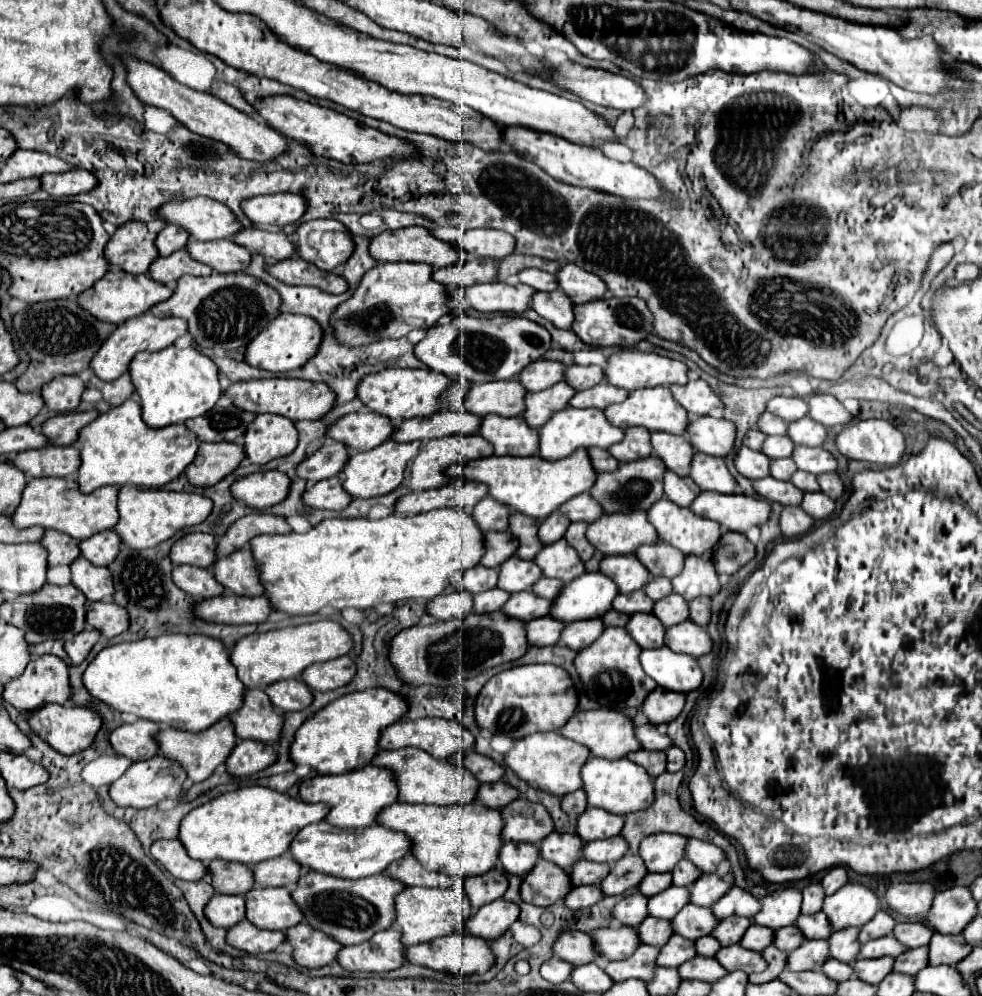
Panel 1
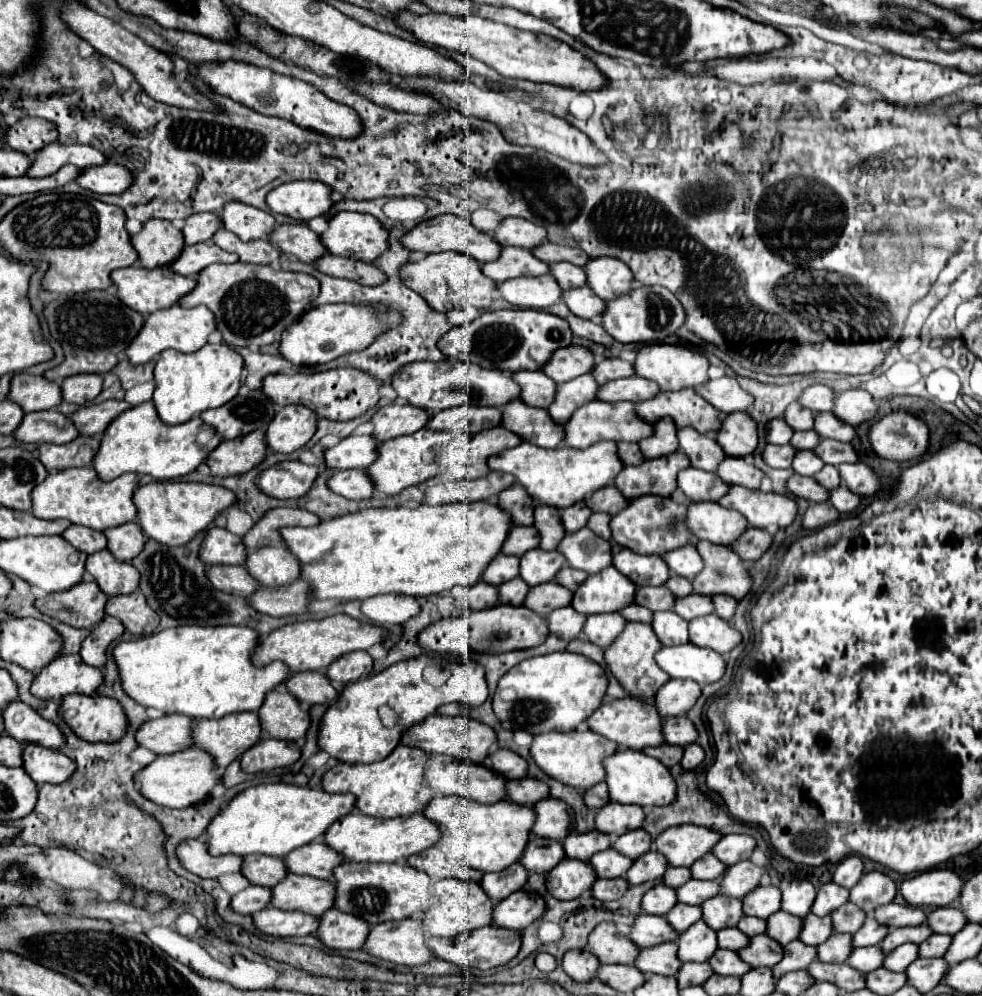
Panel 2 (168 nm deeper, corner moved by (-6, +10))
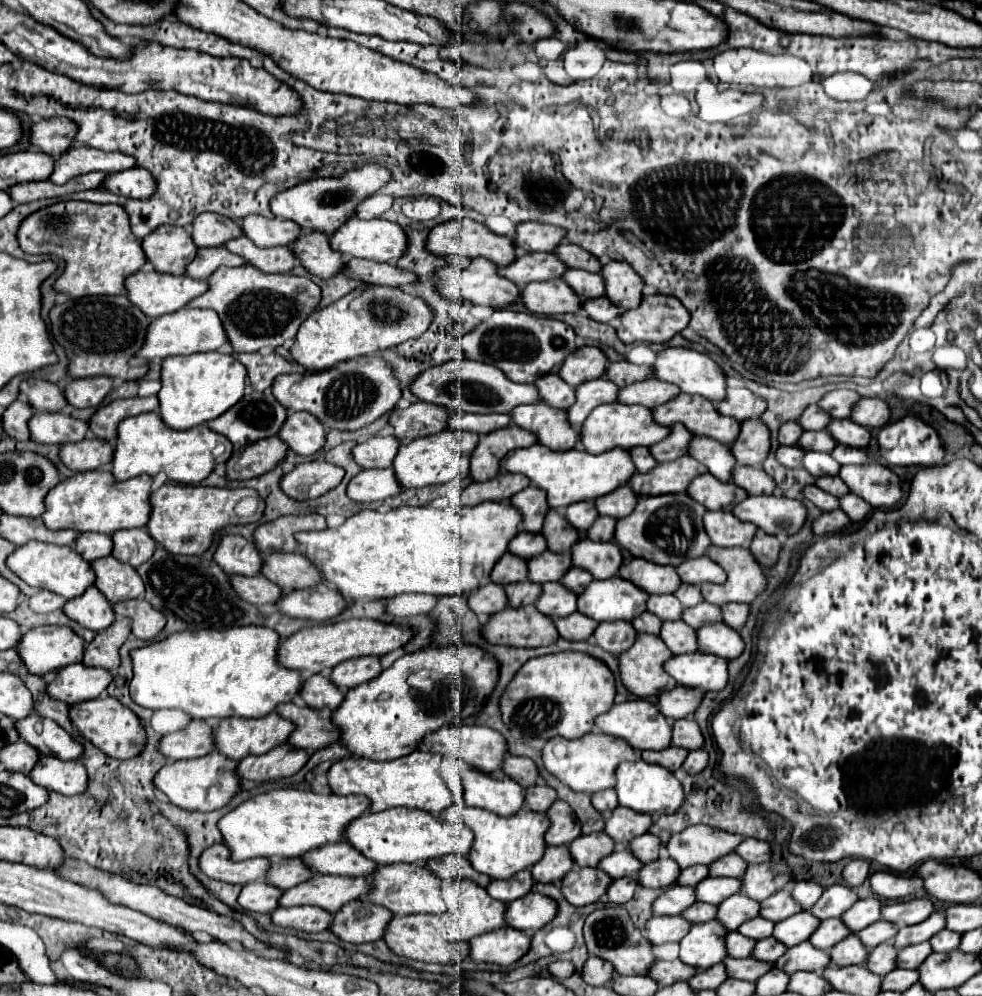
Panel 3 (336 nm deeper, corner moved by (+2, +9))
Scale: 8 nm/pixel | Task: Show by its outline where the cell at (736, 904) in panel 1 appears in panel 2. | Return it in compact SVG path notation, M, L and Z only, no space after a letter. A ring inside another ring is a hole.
M758 885L746 897L742 897L744 915L754 915L760 919L768 919L772 913L780 909L780 889L778 887L764 887Z

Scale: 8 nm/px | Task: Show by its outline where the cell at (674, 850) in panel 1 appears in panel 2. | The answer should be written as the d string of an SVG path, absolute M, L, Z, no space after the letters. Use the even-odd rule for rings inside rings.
M676 825L662 831L654 843L666 857L668 865L690 867L696 859L706 855L722 835L698 825Z

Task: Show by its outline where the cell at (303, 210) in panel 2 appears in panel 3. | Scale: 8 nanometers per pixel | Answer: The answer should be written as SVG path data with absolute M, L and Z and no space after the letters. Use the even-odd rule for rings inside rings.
M366 164L362 168L346 172L342 178L318 178L302 182L290 190L284 190L282 194L276 194L272 198L270 208L274 216L294 220L304 230L318 230L322 234L332 236L346 220L350 220L356 214L356 206L362 204L366 198L376 194L382 186L386 186L392 178L392 172L380 164Z

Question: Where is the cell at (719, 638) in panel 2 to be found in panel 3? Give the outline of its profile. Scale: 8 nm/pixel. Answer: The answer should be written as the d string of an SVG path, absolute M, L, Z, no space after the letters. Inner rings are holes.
M706 624L698 630L698 650L716 654L726 660L734 660L744 652L744 642L736 630L720 624Z

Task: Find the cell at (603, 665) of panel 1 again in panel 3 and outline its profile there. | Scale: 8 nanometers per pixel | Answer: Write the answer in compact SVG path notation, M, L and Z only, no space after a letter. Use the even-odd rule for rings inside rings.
M638 634L634 646L620 654L620 678L624 686L640 696L656 696L664 690L676 686L674 678L664 672L664 662L674 654L662 642L662 638L652 634Z

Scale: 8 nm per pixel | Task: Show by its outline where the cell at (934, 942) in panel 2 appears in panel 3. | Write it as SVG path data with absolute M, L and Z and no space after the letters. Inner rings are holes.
M944 928L944 930L940 930L940 932L930 940L930 944L932 944L932 950L934 950L934 952L950 952L950 950L956 950L956 948L958 948L960 938L962 938L962 934Z

